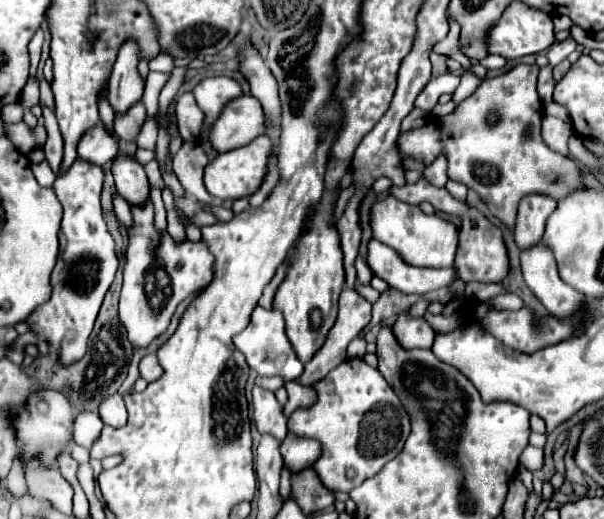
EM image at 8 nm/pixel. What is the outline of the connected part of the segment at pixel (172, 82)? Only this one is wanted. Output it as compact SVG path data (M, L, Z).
M175 67L171 73L170 79L161 90L159 95L159 112L161 115L166 115L167 105L171 102L173 97L176 96L176 93L179 91L181 85L183 84L185 71L186 68L184 67Z

